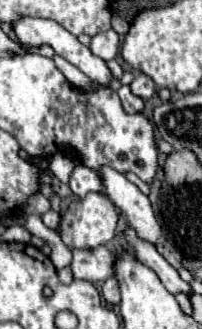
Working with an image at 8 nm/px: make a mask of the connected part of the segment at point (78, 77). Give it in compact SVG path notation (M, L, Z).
M54 55L54 63L56 63L56 67L64 73L64 77L70 81L70 83L74 83L76 87L80 87L80 89L84 89L84 91L92 91L92 89L98 89L94 83L90 83L90 79L82 73L82 71L78 71L74 65L70 65L68 61L64 61L62 57L58 57L58 55Z

